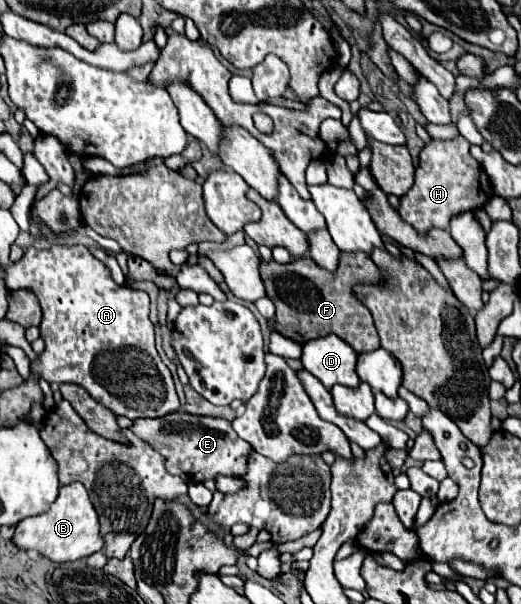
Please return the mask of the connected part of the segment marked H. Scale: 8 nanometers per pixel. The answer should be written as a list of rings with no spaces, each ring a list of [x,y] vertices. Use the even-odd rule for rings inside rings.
[[[463,137],[451,141],[431,141],[419,155],[415,185],[399,199],[397,213],[417,233],[427,235],[429,229],[449,229],[451,217],[485,207],[493,197],[493,187],[485,169],[469,155],[469,141]]]

